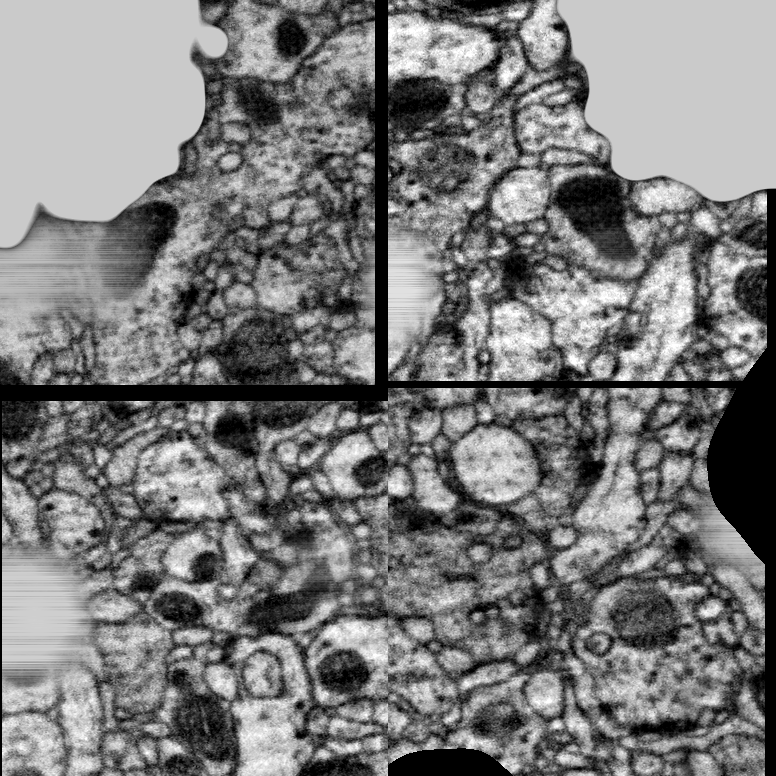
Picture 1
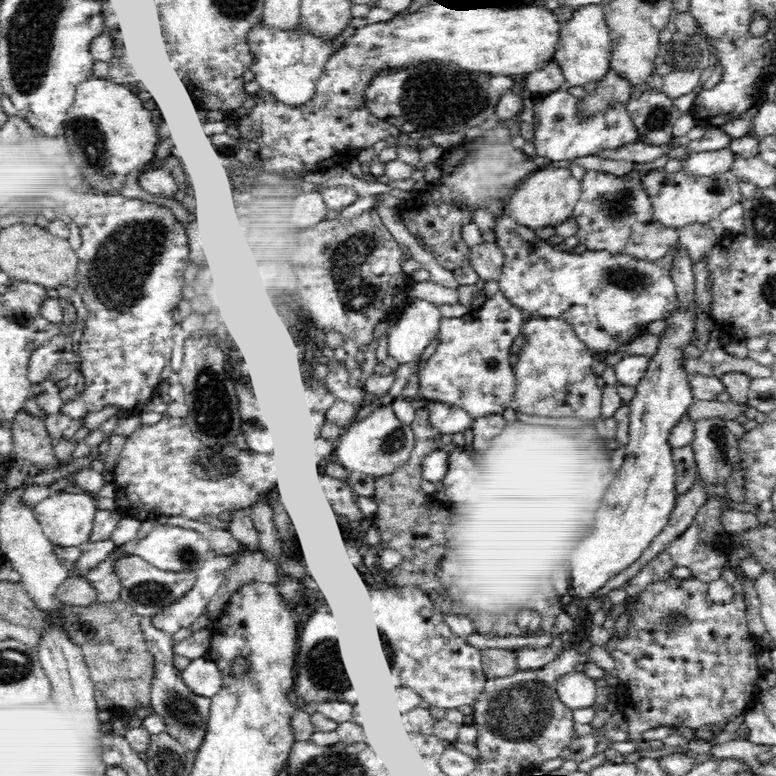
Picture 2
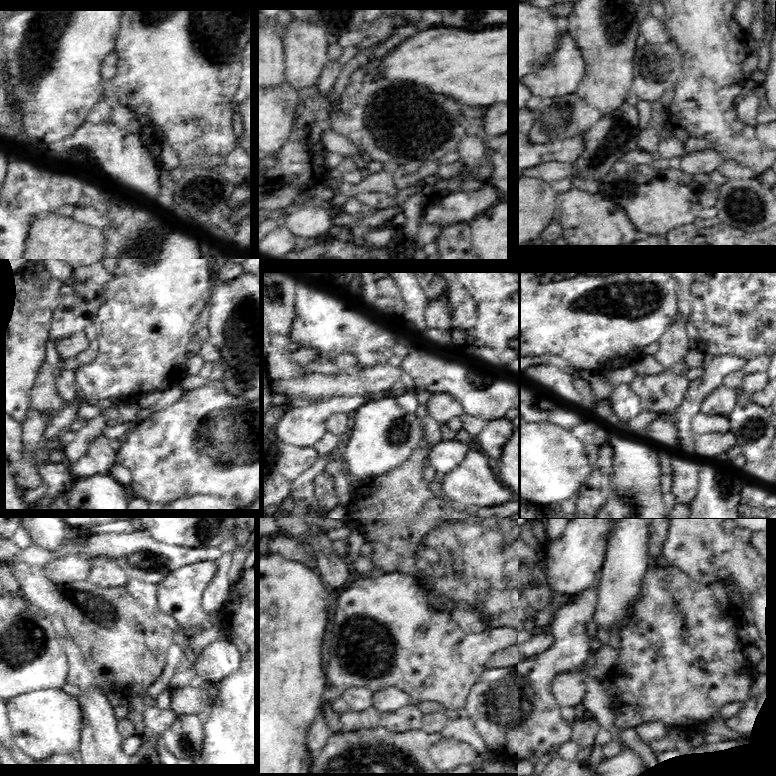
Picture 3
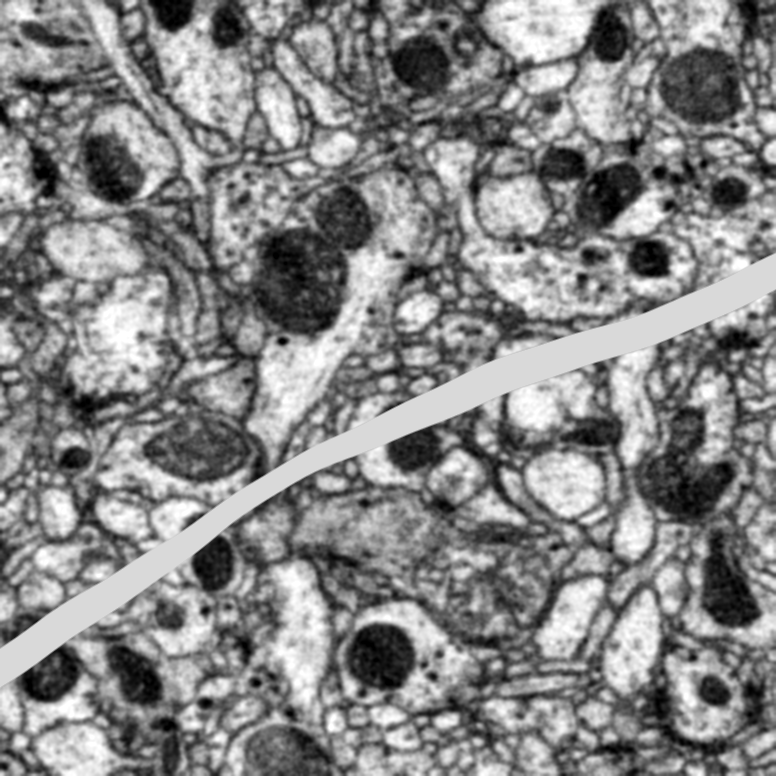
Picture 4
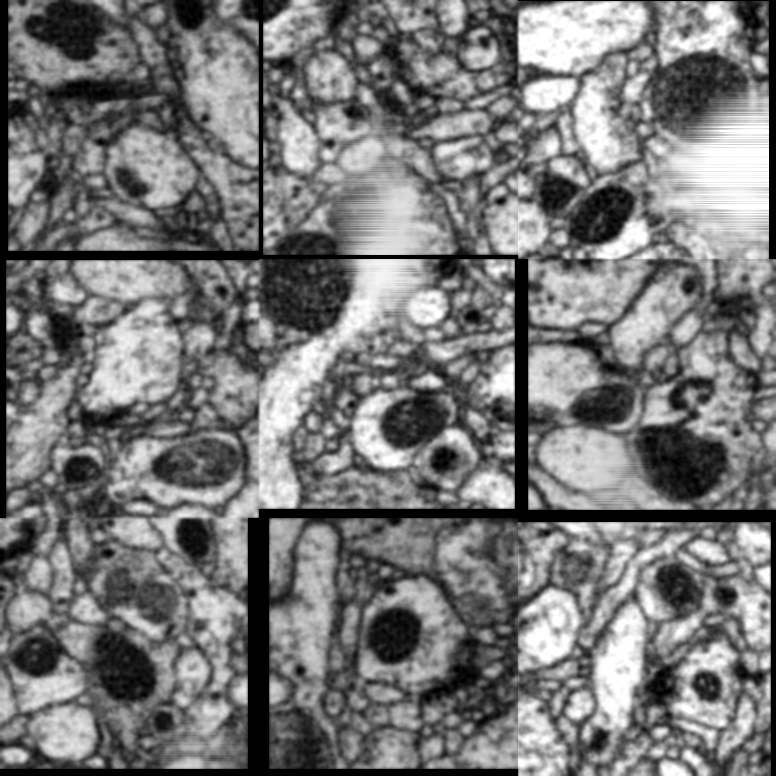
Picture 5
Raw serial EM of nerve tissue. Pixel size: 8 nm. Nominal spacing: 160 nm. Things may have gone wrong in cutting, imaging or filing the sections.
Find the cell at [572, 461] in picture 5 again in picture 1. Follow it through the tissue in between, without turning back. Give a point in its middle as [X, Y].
[494, 464]

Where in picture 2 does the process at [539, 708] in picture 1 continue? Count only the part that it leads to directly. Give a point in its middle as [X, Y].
[577, 692]

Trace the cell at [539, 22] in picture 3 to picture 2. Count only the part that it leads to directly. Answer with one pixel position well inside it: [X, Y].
[294, 140]

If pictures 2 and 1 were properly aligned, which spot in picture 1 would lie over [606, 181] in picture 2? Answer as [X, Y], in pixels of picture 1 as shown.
[578, 181]

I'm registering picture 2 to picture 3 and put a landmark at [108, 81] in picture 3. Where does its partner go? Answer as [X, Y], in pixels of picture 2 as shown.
[106, 55]

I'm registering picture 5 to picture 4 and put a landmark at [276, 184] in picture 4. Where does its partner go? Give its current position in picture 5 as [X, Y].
[288, 196]

